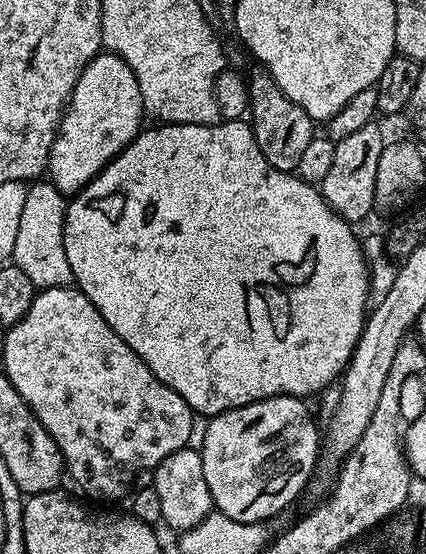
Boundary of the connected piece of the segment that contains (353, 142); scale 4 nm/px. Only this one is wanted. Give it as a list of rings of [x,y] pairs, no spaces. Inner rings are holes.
[[[375,122],[364,126],[350,137],[336,143],[334,162],[326,173],[326,181],[318,184],[324,200],[346,222],[359,225],[368,214],[373,214],[375,199],[374,187],[377,180],[378,161],[386,144],[386,137],[379,131]]]

